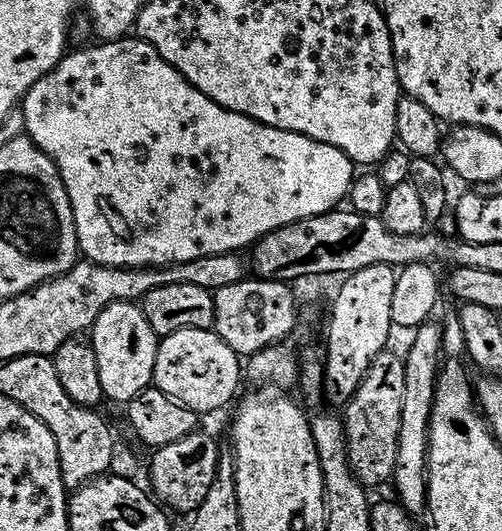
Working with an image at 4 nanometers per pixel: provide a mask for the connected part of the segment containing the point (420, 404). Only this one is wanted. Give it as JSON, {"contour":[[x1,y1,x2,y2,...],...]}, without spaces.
{"contour":[[426,324,416,331,417,339,413,342,409,354,405,358,407,364,407,400,403,404,403,420,401,421,401,443,397,449,398,465,395,471,395,483,397,482,397,490,401,493,400,501,403,503,404,509,409,512,413,510,424,511,427,505,427,474,424,469,421,470,417,466,405,466,405,462,421,462,426,461,429,452,429,417,433,411,433,397,437,394,437,379,439,377,439,365,437,361,441,358,441,330,434,324]]}

